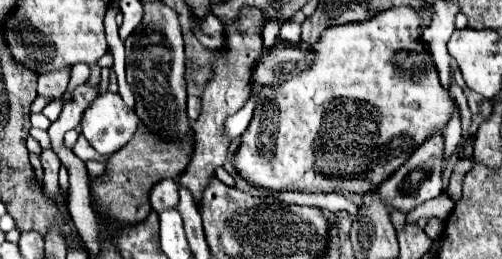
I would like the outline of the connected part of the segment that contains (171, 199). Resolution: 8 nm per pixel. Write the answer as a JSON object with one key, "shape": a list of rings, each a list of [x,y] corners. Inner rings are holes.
{"shape":[[[171,178],[159,180],[157,186],[151,188],[149,200],[155,212],[161,212],[161,208],[175,208],[177,206],[177,182]]]}

